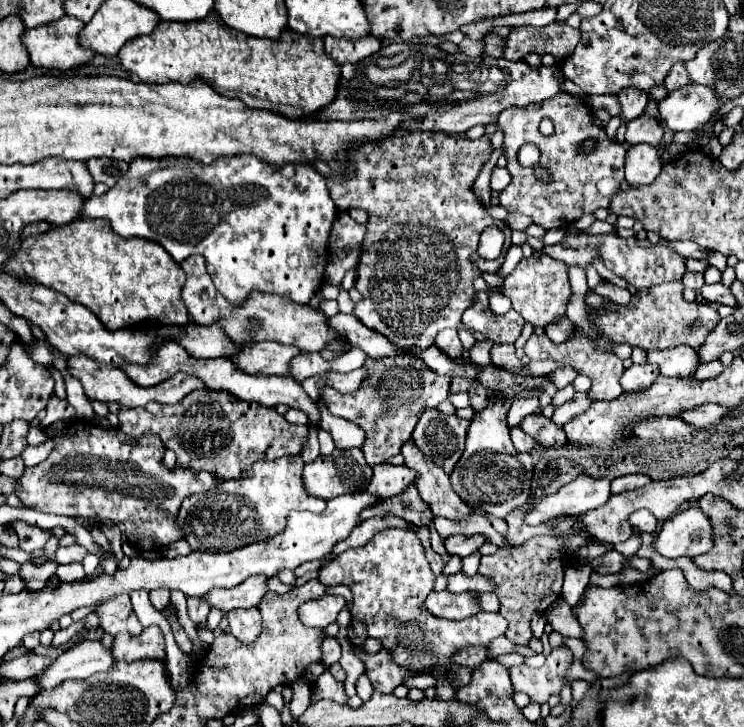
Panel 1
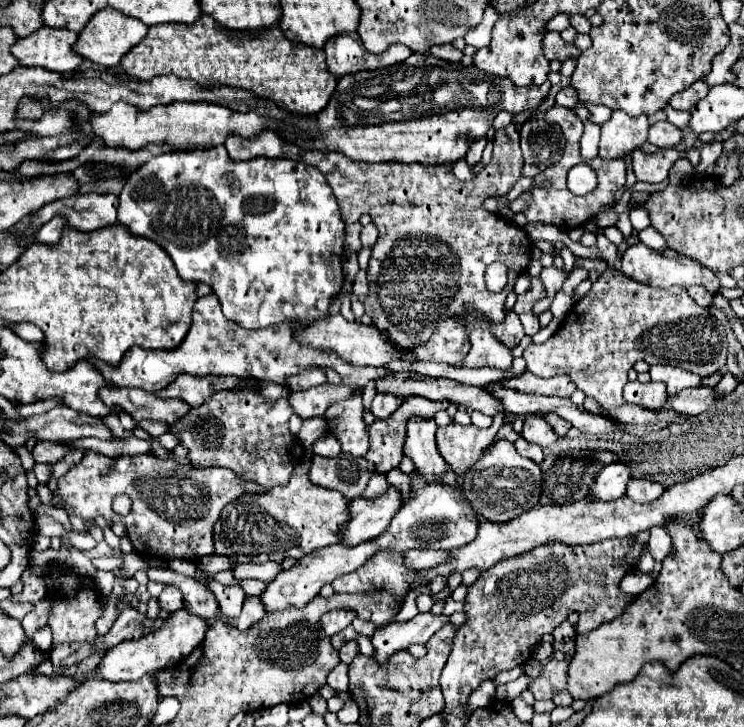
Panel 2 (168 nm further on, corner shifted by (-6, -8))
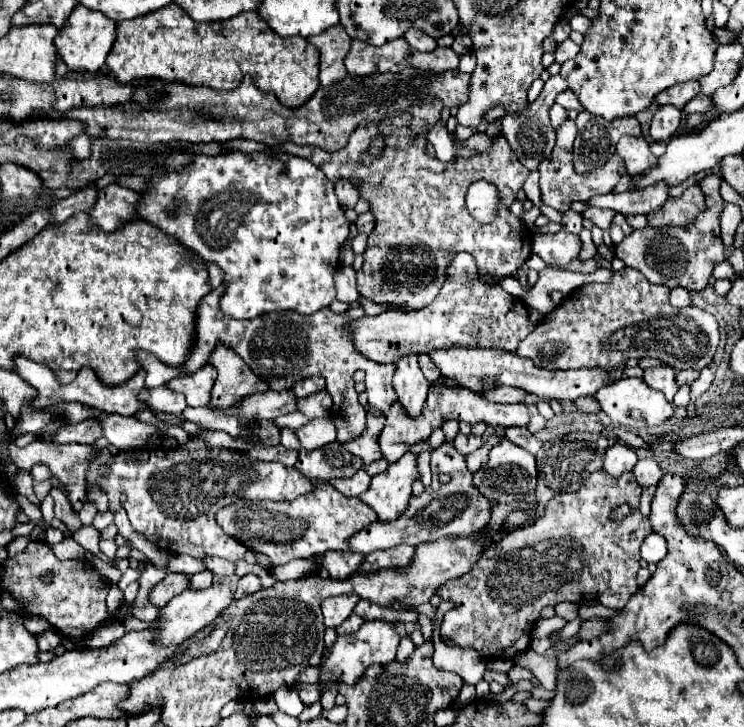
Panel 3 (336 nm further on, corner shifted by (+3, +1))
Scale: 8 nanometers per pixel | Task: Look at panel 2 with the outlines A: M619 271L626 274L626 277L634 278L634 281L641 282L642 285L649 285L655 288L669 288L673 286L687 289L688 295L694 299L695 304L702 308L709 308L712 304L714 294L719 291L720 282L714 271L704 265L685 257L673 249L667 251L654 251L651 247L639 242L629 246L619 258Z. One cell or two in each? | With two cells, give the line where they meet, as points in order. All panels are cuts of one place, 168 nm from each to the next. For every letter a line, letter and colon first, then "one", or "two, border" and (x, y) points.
A: two, border (687, 289), (691, 285), (701, 284), (715, 293)

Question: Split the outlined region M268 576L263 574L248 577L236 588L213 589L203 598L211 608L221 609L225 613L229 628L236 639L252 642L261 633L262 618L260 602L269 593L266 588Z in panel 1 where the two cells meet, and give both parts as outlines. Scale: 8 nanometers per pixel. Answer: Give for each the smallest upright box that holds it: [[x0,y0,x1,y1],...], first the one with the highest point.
[[203,574,269,614],[225,608,262,642]]

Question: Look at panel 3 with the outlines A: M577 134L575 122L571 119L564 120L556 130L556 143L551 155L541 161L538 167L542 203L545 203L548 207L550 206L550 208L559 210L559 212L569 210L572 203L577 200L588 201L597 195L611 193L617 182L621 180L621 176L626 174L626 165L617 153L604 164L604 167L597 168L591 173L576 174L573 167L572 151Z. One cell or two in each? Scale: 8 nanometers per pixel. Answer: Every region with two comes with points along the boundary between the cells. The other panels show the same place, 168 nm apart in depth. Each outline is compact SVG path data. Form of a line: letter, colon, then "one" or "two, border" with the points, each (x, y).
A: one

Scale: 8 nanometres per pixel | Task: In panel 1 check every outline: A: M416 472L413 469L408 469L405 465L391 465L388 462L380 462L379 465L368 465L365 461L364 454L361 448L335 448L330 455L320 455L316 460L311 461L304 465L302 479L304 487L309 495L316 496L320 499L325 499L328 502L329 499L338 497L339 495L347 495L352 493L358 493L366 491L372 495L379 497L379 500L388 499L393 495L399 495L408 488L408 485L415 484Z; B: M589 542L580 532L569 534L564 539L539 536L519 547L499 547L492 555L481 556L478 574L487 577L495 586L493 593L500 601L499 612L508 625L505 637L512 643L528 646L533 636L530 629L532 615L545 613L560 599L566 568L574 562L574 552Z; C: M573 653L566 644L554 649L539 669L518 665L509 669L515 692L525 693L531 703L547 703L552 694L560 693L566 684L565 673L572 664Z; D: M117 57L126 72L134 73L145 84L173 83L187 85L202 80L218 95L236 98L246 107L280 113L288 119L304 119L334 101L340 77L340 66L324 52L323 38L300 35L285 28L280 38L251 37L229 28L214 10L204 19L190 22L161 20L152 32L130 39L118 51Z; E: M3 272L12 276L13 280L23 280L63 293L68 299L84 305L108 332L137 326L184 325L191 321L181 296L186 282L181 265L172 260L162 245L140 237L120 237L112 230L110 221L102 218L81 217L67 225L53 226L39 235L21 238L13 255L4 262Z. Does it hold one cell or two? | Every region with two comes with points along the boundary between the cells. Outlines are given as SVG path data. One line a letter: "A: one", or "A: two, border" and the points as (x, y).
A: two, border (371, 466), (371, 477), (365, 487), (366, 490)
B: one
C: one
D: one
E: one

